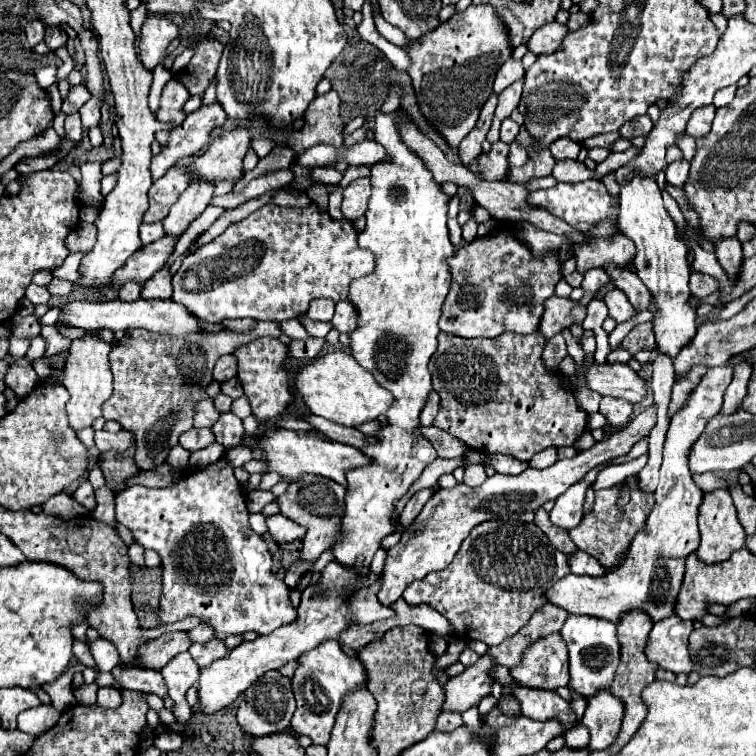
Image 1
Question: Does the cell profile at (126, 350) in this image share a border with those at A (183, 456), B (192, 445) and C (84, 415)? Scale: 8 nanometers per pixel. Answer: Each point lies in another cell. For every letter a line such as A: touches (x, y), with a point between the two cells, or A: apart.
A: touches (169, 451)
B: touches (182, 433)
C: touches (112, 380)

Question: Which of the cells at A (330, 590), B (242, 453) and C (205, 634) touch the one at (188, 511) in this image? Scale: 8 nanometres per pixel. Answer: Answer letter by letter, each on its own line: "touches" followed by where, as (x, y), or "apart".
A: touches (281, 626)
B: touches (227, 463)
C: touches (210, 627)

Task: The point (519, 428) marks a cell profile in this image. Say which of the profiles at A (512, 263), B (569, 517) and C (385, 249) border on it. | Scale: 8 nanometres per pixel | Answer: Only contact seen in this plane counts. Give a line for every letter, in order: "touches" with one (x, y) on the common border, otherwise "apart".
A: touches (487, 337)
B: apart
C: touches (430, 359)

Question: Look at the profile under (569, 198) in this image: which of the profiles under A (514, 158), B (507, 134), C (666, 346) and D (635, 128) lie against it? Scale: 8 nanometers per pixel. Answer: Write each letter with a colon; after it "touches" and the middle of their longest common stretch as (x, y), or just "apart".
A: apart
B: apart
C: touches (617, 210)
D: apart

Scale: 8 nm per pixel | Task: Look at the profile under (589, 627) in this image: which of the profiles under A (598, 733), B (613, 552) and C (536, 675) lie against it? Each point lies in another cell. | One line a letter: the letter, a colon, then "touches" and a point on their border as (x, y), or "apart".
A: touches (598, 691)
B: apart
C: touches (568, 656)

